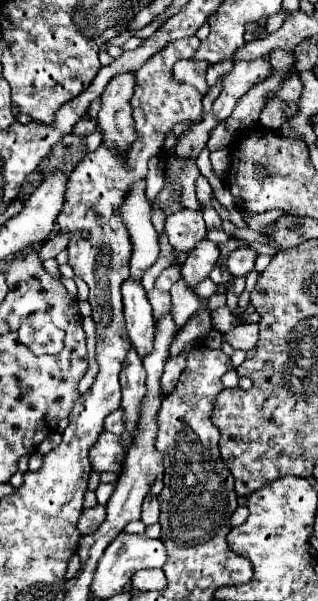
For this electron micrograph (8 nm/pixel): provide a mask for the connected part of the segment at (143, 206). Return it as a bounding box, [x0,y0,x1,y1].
[120,181,160,281]

